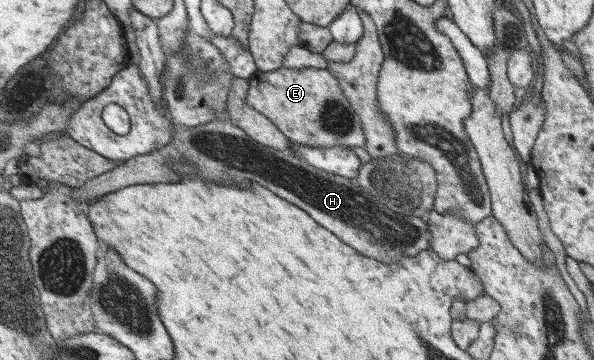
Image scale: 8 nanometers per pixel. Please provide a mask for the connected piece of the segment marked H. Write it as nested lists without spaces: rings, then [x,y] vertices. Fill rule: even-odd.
[[[229,119],[177,129],[170,142],[162,148],[134,156],[107,173],[72,188],[70,197],[90,203],[106,192],[127,185],[172,183],[180,177],[170,165],[184,161],[194,165],[194,171],[200,179],[246,189],[250,187],[250,181],[262,187],[270,187],[270,191],[282,195],[282,199],[286,199],[288,203],[302,207],[302,211],[310,211],[310,215],[314,215],[314,219],[318,219],[322,227],[334,231],[334,235],[338,235],[338,239],[342,239],[344,243],[350,243],[350,247],[358,247],[362,255],[374,255],[374,259],[396,262],[402,256],[414,256],[416,252],[429,248],[430,233],[427,224],[418,216],[403,216],[388,209],[374,195],[359,188],[354,179],[316,169],[288,150],[278,151],[256,143]]]

